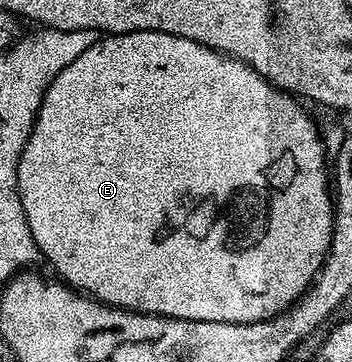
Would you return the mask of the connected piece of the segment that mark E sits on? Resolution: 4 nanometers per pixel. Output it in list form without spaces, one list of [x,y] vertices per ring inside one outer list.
[[[130,31],[130,32],[129,32],[129,33],[125,33],[125,34],[124,34],[124,35],[109,35],[109,34],[104,34],[104,35],[103,35],[103,36],[102,36],[102,37],[99,37],[99,38],[96,38],[96,40],[95,40],[95,43],[94,43],[94,44],[93,44],[93,45],[89,45],[89,49],[85,49],[85,53],[81,53],[81,57],[77,57],[77,61],[73,61],[73,62],[72,62],[72,63],[70,63],[70,64],[69,64],[69,65],[65,65],[65,69],[61,69],[61,73],[57,73],[57,77],[53,77],[53,81],[52,81],[52,82],[51,82],[51,83],[50,83],[50,84],[49,84],[49,86],[48,86],[48,87],[47,87],[47,91],[46,91],[46,92],[45,92],[45,94],[44,94],[44,95],[43,95],[43,100],[42,100],[42,101],[41,101],[41,105],[40,105],[40,106],[39,106],[39,112],[38,112],[38,113],[37,113],[37,117],[36,117],[36,118],[35,118],[35,124],[34,124],[34,125],[33,125],[33,129],[32,129],[32,130],[31,130],[31,132],[30,132],[30,133],[29,133],[29,137],[28,137],[28,138],[27,138],[27,140],[26,140],[26,141],[25,141],[25,149],[24,149],[24,150],[23,150],[23,152],[22,152],[22,153],[21,153],[21,154],[20,154],[20,155],[19,155],[19,164],[18,164],[18,165],[17,165],[17,185],[18,185],[18,186],[19,186],[19,192],[18,192],[18,197],[19,197],[19,199],[20,199],[20,201],[21,201],[21,206],[22,206],[22,208],[23,208],[23,210],[24,210],[24,213],[25,213],[25,221],[27,221],[27,222],[28,222],[28,225],[29,225],[29,232],[31,232],[31,233],[32,233],[32,244],[34,244],[34,246],[35,246],[35,247],[37,247],[37,246],[39,246],[39,251],[40,251],[40,253],[41,253],[41,254],[43,254],[43,255],[44,255],[44,257],[45,257],[45,258],[47,258],[47,259],[48,259],[48,261],[49,261],[49,262],[51,262],[51,267],[52,267],[52,269],[53,269],[53,270],[55,270],[55,271],[56,271],[56,272],[55,272],[55,271],[52,271],[52,272],[54,272],[54,274],[55,274],[55,275],[56,275],[56,276],[58,276],[58,278],[59,278],[59,279],[60,279],[60,280],[62,280],[62,282],[64,282],[64,283],[66,283],[66,284],[67,284],[67,286],[69,286],[69,287],[74,287],[74,288],[75,288],[75,290],[76,290],[76,291],[78,291],[78,292],[80,292],[80,293],[82,293],[82,294],[84,294],[84,295],[90,295],[90,296],[91,296],[91,298],[92,298],[92,299],[97,299],[97,300],[99,300],[99,302],[100,302],[100,303],[105,303],[105,304],[107,304],[107,306],[109,306],[109,307],[125,307],[125,308],[127,308],[127,310],[128,310],[128,311],[144,311],[144,313],[145,313],[145,314],[146,314],[146,315],[168,315],[168,316],[169,316],[169,317],[173,317],[173,318],[174,318],[174,319],[188,319],[188,320],[189,320],[189,321],[225,321],[225,322],[226,322],[226,323],[256,323],[256,322],[257,322],[257,321],[261,321],[261,320],[262,320],[262,319],[272,319],[272,318],[273,318],[273,316],[274,316],[274,315],[280,315],[280,313],[281,313],[281,312],[282,312],[282,311],[285,311],[285,310],[287,310],[287,308],[288,308],[288,307],[290,307],[290,306],[291,306],[291,304],[293,304],[293,303],[296,303],[296,301],[298,301],[298,300],[299,300],[299,298],[301,298],[301,296],[303,296],[303,294],[304,294],[304,293],[306,293],[306,291],[307,291],[307,289],[308,289],[308,287],[310,287],[310,285],[311,285],[311,280],[312,280],[312,279],[314,279],[314,278],[315,278],[315,274],[316,274],[316,273],[317,273],[317,272],[318,272],[318,271],[319,271],[319,269],[320,269],[320,267],[322,267],[322,265],[323,265],[323,259],[324,259],[324,257],[325,257],[325,256],[326,256],[326,255],[327,255],[327,250],[328,250],[328,249],[329,249],[329,245],[330,245],[330,244],[331,244],[331,232],[332,232],[332,231],[334,231],[334,229],[335,229],[335,212],[334,212],[334,210],[333,210],[333,191],[332,191],[332,188],[331,188],[331,187],[330,187],[330,186],[329,186],[329,156],[328,156],[328,154],[327,154],[327,152],[326,152],[326,151],[325,151],[325,150],[324,150],[324,141],[323,141],[323,139],[322,139],[322,138],[321,138],[321,127],[320,127],[320,124],[319,124],[319,123],[317,123],[317,124],[315,124],[315,123],[314,123],[314,121],[313,121],[313,120],[311,120],[311,115],[310,115],[310,113],[309,113],[309,112],[307,112],[307,111],[306,111],[306,109],[305,109],[305,108],[303,108],[303,107],[302,107],[302,105],[303,105],[303,106],[304,106],[304,104],[303,104],[303,103],[302,103],[302,102],[300,102],[300,100],[299,100],[299,99],[298,99],[298,98],[296,98],[296,96],[294,96],[294,95],[289,95],[289,94],[287,94],[287,92],[285,92],[285,91],[280,91],[280,90],[279,90],[279,88],[277,88],[277,87],[275,87],[275,86],[274,86],[274,85],[272,85],[272,83],[267,83],[267,82],[266,82],[266,81],[265,81],[265,80],[263,80],[263,79],[262,79],[262,77],[261,77],[261,76],[259,76],[259,75],[258,75],[258,73],[257,73],[257,72],[256,72],[256,71],[255,71],[255,70],[253,70],[253,69],[252,69],[252,68],[251,68],[251,67],[250,67],[250,66],[249,66],[249,65],[245,65],[245,64],[244,64],[244,63],[243,63],[243,62],[241,62],[241,61],[240,61],[240,59],[232,59],[232,58],[231,58],[231,56],[229,56],[229,55],[223,55],[223,54],[222,54],[222,53],[221,53],[221,52],[219,52],[219,51],[214,51],[214,50],[213,50],[213,49],[209,49],[209,48],[208,48],[208,47],[206,47],[206,46],[205,46],[205,45],[201,45],[201,44],[200,44],[200,43],[198,43],[198,42],[197,42],[197,41],[189,41],[189,40],[188,40],[188,39],[186,39],[186,38],[185,38],[185,37],[177,37],[177,36],[176,36],[176,35],[170,35],[170,34],[169,34],[169,33],[161,33],[161,32],[160,32],[160,31]]]

